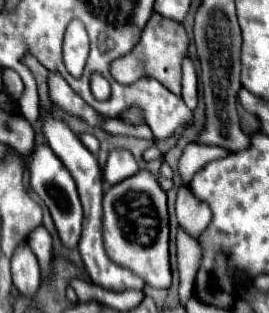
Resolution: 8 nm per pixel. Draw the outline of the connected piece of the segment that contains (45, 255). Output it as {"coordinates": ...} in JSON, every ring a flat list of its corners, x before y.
{"coordinates":[[39,225,29,233,27,243,29,243,31,251,35,253,35,257,39,261,41,279,45,281,53,271,53,241,51,241,51,235,43,225]]}

